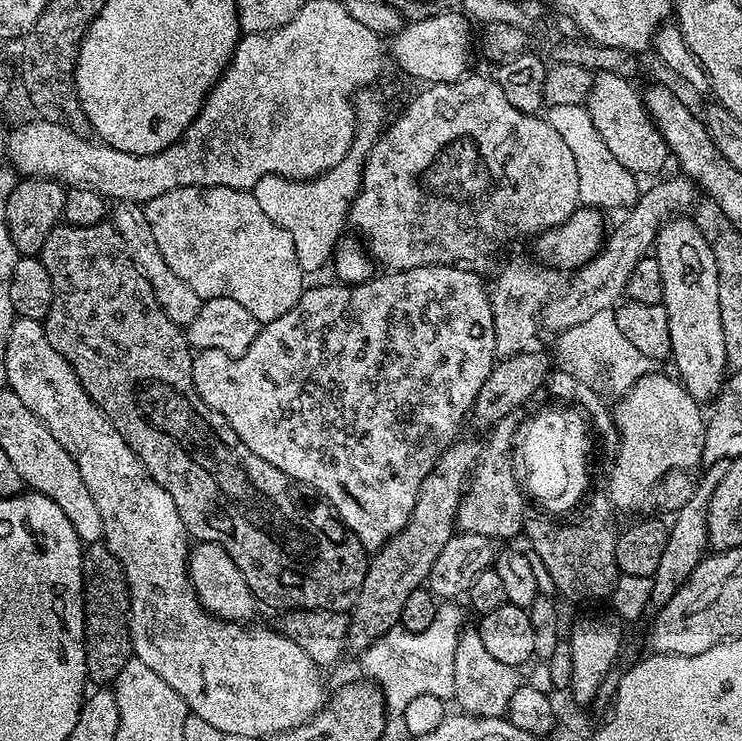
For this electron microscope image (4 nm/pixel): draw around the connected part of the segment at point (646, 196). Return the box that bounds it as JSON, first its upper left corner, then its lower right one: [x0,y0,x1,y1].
[538,174,698,334]

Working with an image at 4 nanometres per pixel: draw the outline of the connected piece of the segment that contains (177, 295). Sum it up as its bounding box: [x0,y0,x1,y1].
[110,202,202,326]

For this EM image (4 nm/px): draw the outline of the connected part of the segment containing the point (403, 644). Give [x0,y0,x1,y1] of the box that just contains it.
[359,603,466,717]

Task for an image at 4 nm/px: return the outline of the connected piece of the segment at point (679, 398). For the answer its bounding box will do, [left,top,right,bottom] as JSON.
[606,370,706,510]

